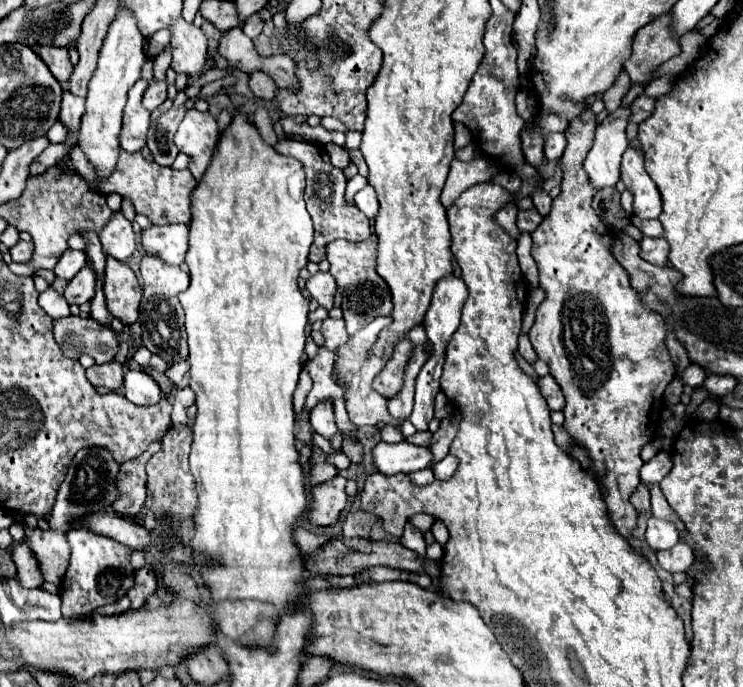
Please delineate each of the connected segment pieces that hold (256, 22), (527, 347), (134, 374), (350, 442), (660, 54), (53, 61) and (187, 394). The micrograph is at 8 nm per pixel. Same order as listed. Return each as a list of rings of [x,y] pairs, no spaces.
[[[254,14],[254,16],[252,16],[252,18],[242,26],[242,30],[244,30],[246,36],[250,36],[252,40],[256,40],[256,38],[262,34],[262,26],[264,26],[264,22],[260,20],[258,14]]]
[[[520,334],[520,338],[518,338],[518,352],[520,352],[530,364],[536,360],[536,352],[534,352],[530,340],[528,340],[528,334]]]
[[[128,370],[124,374],[124,396],[138,406],[150,406],[158,404],[162,398],[160,386],[154,378],[150,378],[146,372]]]
[[[344,436],[342,452],[344,452],[344,454],[346,454],[354,464],[360,464],[360,462],[362,462],[362,446],[358,444],[358,440]]]
[[[660,16],[636,32],[632,56],[626,60],[624,70],[632,84],[648,84],[660,64],[676,54],[680,54],[680,44],[678,40],[666,40],[666,16]]]
[[[34,46],[32,48],[50,68],[50,72],[54,74],[54,78],[58,82],[68,82],[70,74],[72,74],[72,64],[68,60],[68,50],[66,48],[56,48],[56,46]]]
[[[190,388],[184,390],[176,390],[174,398],[172,398],[172,424],[188,424],[188,416],[186,410],[194,404],[196,396]]]

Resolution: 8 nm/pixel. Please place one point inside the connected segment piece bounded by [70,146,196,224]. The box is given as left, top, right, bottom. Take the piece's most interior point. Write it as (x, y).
(163, 194)

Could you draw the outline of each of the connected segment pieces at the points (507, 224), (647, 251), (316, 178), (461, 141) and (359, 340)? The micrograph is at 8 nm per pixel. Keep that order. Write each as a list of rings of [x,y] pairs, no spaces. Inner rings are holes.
[[[508,202],[494,218],[498,222],[498,226],[502,226],[512,238],[518,238],[518,226],[516,226],[516,216],[518,216],[518,208],[514,202]]]
[[[642,238],[640,240],[640,256],[646,260],[646,262],[650,262],[650,264],[654,264],[654,266],[660,266],[660,268],[664,268],[664,266],[668,266],[666,264],[666,240],[662,240],[662,238]]]
[[[284,138],[280,140],[274,150],[278,154],[284,156],[292,156],[296,160],[302,162],[304,172],[306,172],[306,190],[304,190],[304,200],[306,200],[306,208],[312,216],[314,222],[314,244],[310,248],[310,262],[320,262],[326,258],[326,244],[330,240],[336,238],[346,238],[346,240],[366,240],[370,238],[370,222],[368,218],[352,204],[346,202],[344,192],[346,192],[346,176],[340,168],[332,166],[330,156],[326,154],[322,144],[314,144],[314,142],[306,142],[306,140],[292,140],[292,138]]]
[[[454,123],[454,148],[458,150],[470,144],[473,140],[473,134],[461,123]]]
[[[380,316],[380,318],[374,318],[368,326],[364,326],[362,330],[358,330],[354,336],[348,338],[348,342],[344,346],[340,346],[336,350],[336,364],[334,364],[334,370],[336,370],[336,376],[344,382],[344,388],[346,388],[346,410],[348,410],[348,416],[350,420],[356,424],[356,426],[372,426],[372,424],[378,424],[378,422],[386,422],[386,424],[394,424],[394,426],[400,426],[400,420],[392,418],[386,410],[386,404],[388,400],[384,396],[380,396],[374,388],[372,388],[372,380],[374,376],[378,374],[378,370],[384,368],[386,360],[378,360],[378,358],[368,358],[368,350],[370,346],[376,342],[378,334],[382,328],[386,328],[388,324],[392,322],[390,316]]]

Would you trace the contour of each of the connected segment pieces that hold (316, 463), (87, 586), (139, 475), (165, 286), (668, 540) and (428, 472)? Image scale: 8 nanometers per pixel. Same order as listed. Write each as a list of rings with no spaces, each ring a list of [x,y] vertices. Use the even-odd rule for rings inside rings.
[[[314,446],[314,454],[312,454],[310,460],[312,460],[312,476],[310,476],[312,484],[322,484],[322,482],[336,476],[336,472],[338,472],[336,466],[326,462],[326,456],[324,456],[324,452],[320,448]]]
[[[76,526],[68,534],[68,544],[72,548],[70,566],[60,584],[62,598],[62,618],[78,620],[90,614],[98,606],[112,604],[126,596],[134,586],[134,568],[128,562],[128,556],[134,552],[130,546],[116,542],[114,538],[92,532],[88,526]]]
[[[152,442],[150,448],[128,462],[122,464],[122,474],[118,476],[118,486],[122,488],[122,496],[116,500],[114,510],[116,512],[126,512],[128,516],[138,516],[144,500],[146,500],[146,464],[148,460],[160,450],[160,442]]]
[[[146,254],[140,262],[140,274],[144,280],[144,296],[140,304],[140,324],[142,324],[142,340],[144,346],[162,356],[168,364],[178,362],[180,358],[188,358],[186,332],[184,332],[184,310],[180,300],[176,298],[190,284],[190,276],[180,270],[180,266],[170,266],[162,258]]]
[[[650,518],[648,520],[648,530],[646,530],[646,542],[652,550],[666,550],[672,548],[680,540],[678,530],[672,522]]]
[[[424,468],[424,470],[418,470],[418,472],[410,474],[410,480],[418,486],[426,486],[434,480],[434,472],[432,472],[432,468]]]

